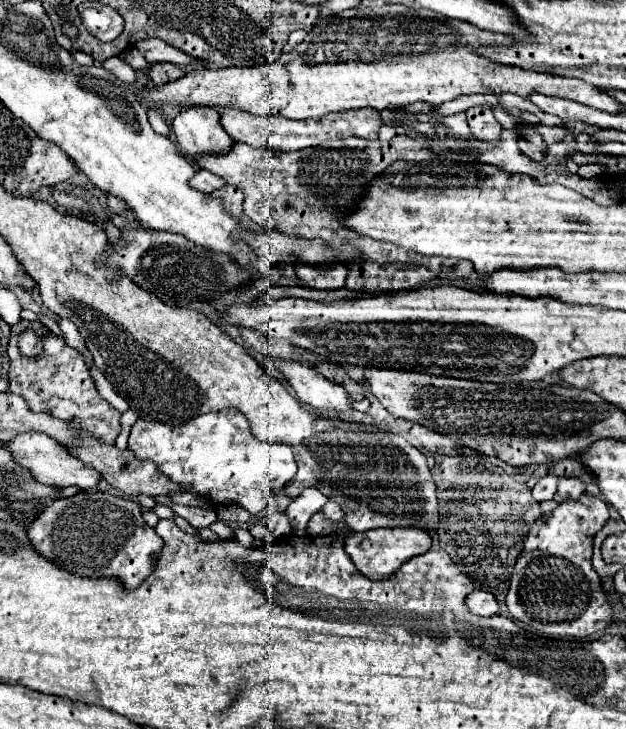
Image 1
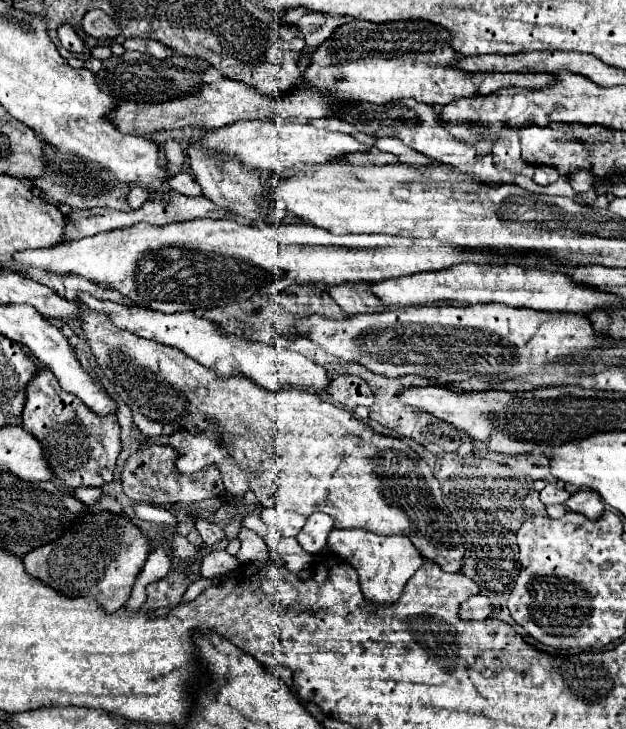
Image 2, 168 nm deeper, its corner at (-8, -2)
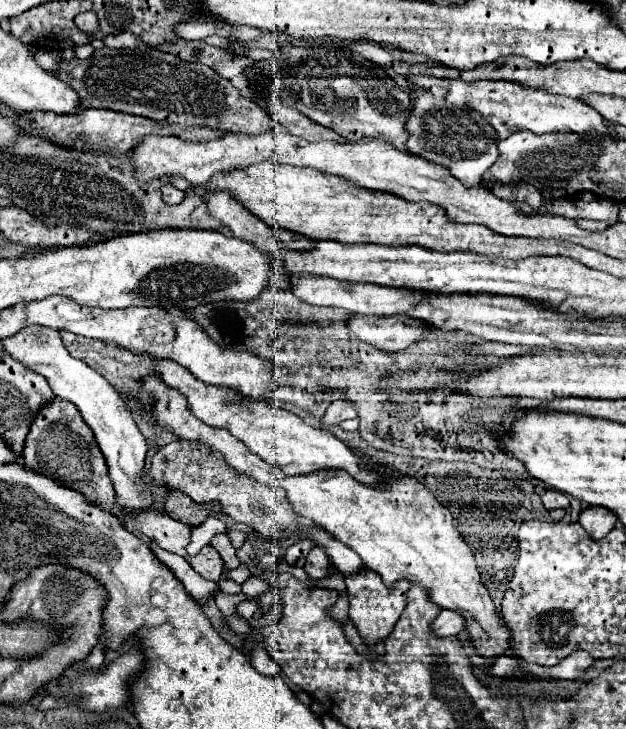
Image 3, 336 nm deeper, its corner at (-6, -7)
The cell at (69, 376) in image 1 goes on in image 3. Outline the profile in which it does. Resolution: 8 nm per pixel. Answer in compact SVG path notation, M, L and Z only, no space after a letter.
M54 398L44 408L40 408L26 436L22 452L24 466L80 492L92 504L98 504L104 510L112 510L116 492L108 476L108 464L96 444L94 432L88 428L88 424L84 424L80 412L68 410L68 406L70 404L66 400Z

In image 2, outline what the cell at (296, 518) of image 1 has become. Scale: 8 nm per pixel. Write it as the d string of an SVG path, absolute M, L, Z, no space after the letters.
M314 513L314 515L310 515L306 527L298 533L296 539L306 553L314 555L326 545L326 539L328 539L328 533L332 531L332 527L334 527L334 523L326 513Z

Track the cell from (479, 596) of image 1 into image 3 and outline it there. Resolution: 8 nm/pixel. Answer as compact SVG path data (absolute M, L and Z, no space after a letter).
M442 610L440 616L434 620L432 628L438 636L456 636L466 628L466 624L464 624L464 616L460 616L460 612Z

